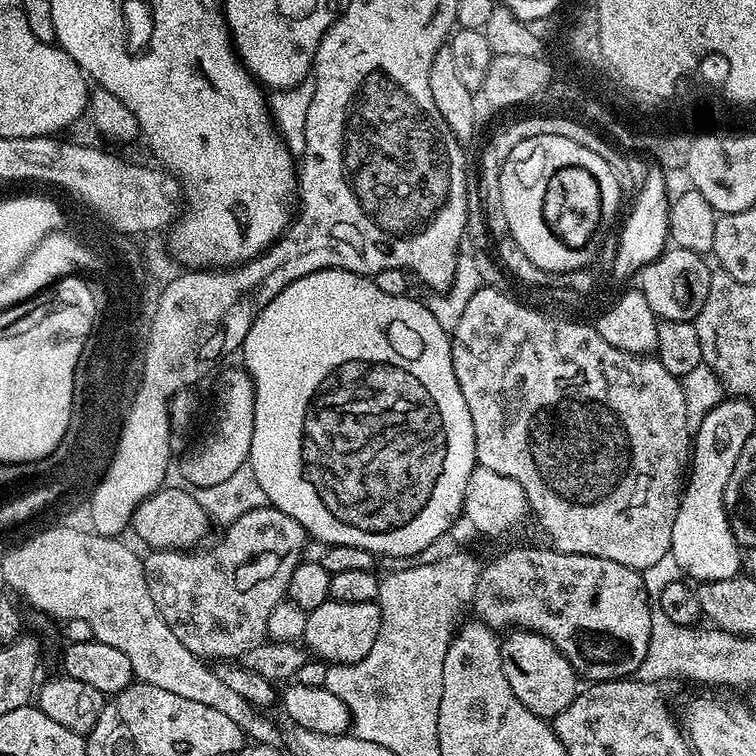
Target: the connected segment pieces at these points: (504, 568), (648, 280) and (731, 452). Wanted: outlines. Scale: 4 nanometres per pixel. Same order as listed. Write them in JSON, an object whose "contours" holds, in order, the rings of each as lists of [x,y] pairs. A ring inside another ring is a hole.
{"contours":[[[[551,546],[545,548],[508,548],[501,556],[493,558],[489,564],[485,563],[480,570],[480,577],[476,579],[476,590],[472,594],[470,608],[473,608],[475,619],[482,624],[487,624],[493,630],[523,630],[537,632],[539,636],[545,636],[547,640],[559,650],[570,662],[570,666],[585,681],[599,682],[601,680],[614,680],[627,677],[635,673],[640,663],[646,658],[648,643],[651,641],[651,628],[653,624],[654,608],[648,605],[650,592],[645,587],[641,573],[634,568],[622,566],[622,562],[610,562],[610,558],[598,558],[586,554],[574,554],[573,552],[557,552]]],[[[669,247],[638,274],[638,290],[646,298],[653,313],[664,320],[691,320],[702,310],[710,286],[712,272],[704,265],[705,257],[698,252]]],[[[724,398],[694,429],[690,471],[682,488],[678,514],[674,518],[670,553],[677,560],[681,573],[687,574],[693,581],[734,578],[741,571],[742,546],[732,533],[732,522],[724,506],[724,491],[738,462],[738,454],[754,430],[753,425],[748,425],[752,412],[753,405],[743,398]]]]}

